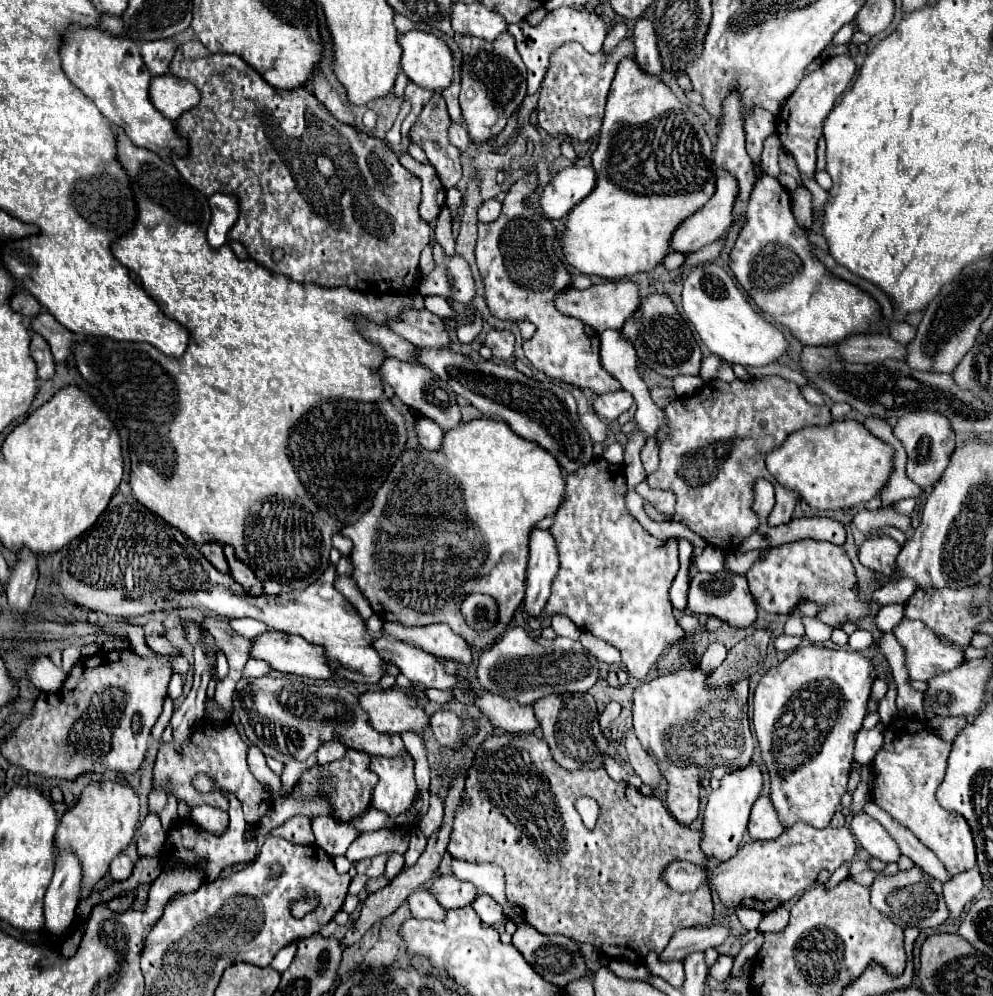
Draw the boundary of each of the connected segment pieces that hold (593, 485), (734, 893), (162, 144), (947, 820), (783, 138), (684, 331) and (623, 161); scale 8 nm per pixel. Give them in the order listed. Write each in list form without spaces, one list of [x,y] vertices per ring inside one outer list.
[[[594,458],[578,472],[566,478],[566,500],[558,508],[554,524],[548,528],[554,534],[560,570],[552,580],[552,596],[546,606],[548,614],[568,616],[580,630],[612,644],[620,650],[622,664],[634,678],[646,678],[662,656],[664,648],[682,640],[684,630],[670,612],[670,584],[678,572],[678,538],[660,540],[648,534],[626,508],[626,476],[624,464],[610,464],[606,458]]]
[[[794,824],[786,828],[786,832],[780,834],[776,840],[752,840],[744,844],[734,858],[722,862],[712,872],[688,862],[672,862],[666,868],[664,878],[668,886],[676,892],[694,892],[698,890],[698,886],[708,882],[718,898],[728,906],[748,906],[760,912],[770,912],[780,904],[788,904],[790,898],[794,898],[798,892],[814,886],[822,870],[828,870],[832,874],[836,868],[850,862],[854,854],[856,840],[846,826],[828,826],[824,830],[818,830],[810,824]]]
[[[74,28],[62,44],[62,66],[68,78],[98,106],[110,124],[124,128],[126,136],[142,148],[170,158],[172,154],[188,156],[188,140],[176,130],[176,122],[164,118],[150,102],[150,80],[140,48],[132,40],[122,40],[94,28]]]
[[[898,716],[884,732],[882,750],[872,760],[872,802],[882,806],[884,812],[906,826],[922,844],[926,844],[926,848],[930,848],[946,866],[950,876],[958,876],[976,866],[976,848],[966,818],[956,812],[942,810],[936,800],[936,788],[944,780],[952,744],[944,742],[930,726],[922,722],[912,730],[910,722],[920,720],[906,720],[906,716]]]
[[[850,56],[828,58],[818,70],[814,70],[800,82],[796,92],[782,106],[782,112],[776,116],[776,124],[778,124],[776,130],[780,142],[784,144],[784,150],[792,154],[796,168],[800,170],[800,174],[808,178],[814,178],[816,172],[816,144],[818,138],[822,136],[822,124],[830,114],[830,110],[834,108],[836,98],[848,88],[854,72],[856,72],[856,64]]]
[[[652,294],[648,296],[642,306],[636,310],[636,314],[624,324],[624,334],[636,342],[636,354],[638,360],[644,362],[648,368],[660,372],[662,376],[698,376],[702,366],[702,352],[700,346],[692,334],[690,324],[680,316],[674,302],[664,294]]]
[[[630,58],[618,64],[618,72],[612,80],[598,148],[592,154],[592,168],[598,172],[596,188],[568,214],[568,230],[562,242],[566,262],[572,268],[586,276],[596,274],[608,280],[622,280],[662,264],[670,252],[674,230],[698,212],[714,196],[716,188],[712,142],[698,116],[682,104],[660,78],[640,72],[636,60]]]

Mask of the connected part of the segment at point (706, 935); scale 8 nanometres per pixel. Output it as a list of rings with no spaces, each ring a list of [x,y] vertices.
[[[712,924],[712,926],[692,926],[692,928],[682,928],[680,932],[674,932],[674,940],[670,940],[668,948],[662,952],[660,960],[662,962],[672,962],[672,960],[684,960],[688,954],[700,950],[704,952],[706,948],[716,948],[720,946],[730,934],[730,928],[722,924]]]

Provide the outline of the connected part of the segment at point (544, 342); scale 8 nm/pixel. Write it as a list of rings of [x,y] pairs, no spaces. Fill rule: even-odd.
[[[530,168],[516,180],[506,198],[500,216],[494,222],[478,223],[476,264],[484,278],[486,302],[494,316],[508,320],[528,320],[536,324],[534,338],[524,342],[526,358],[548,378],[562,380],[578,388],[590,388],[594,394],[620,390],[620,382],[600,364],[600,338],[588,324],[556,310],[554,300],[570,288],[570,272],[564,258],[556,254],[556,228],[542,216],[536,204],[526,204],[526,196],[536,192],[538,174]],[[506,256],[506,260],[504,260]]]

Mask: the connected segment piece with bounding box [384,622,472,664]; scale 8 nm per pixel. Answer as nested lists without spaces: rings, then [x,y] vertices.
[[[386,622],[384,636],[392,636],[396,640],[416,644],[418,648],[440,656],[444,660],[454,660],[460,664],[472,664],[470,646],[462,636],[458,636],[446,624],[430,624],[430,626],[404,626],[396,622]]]

